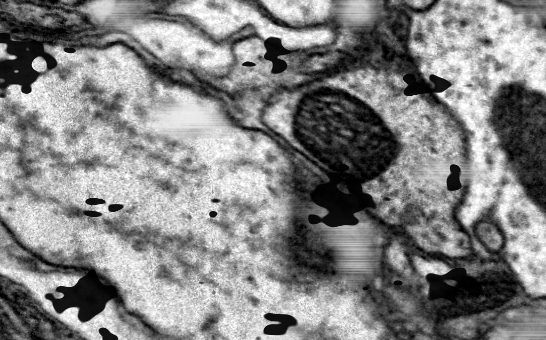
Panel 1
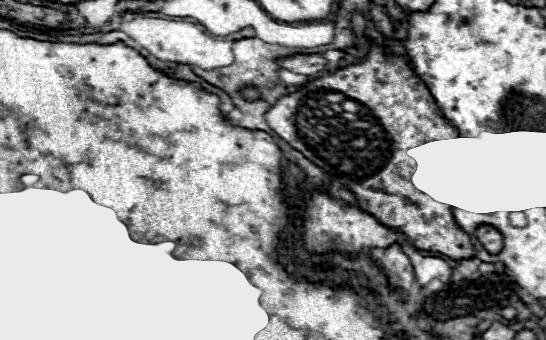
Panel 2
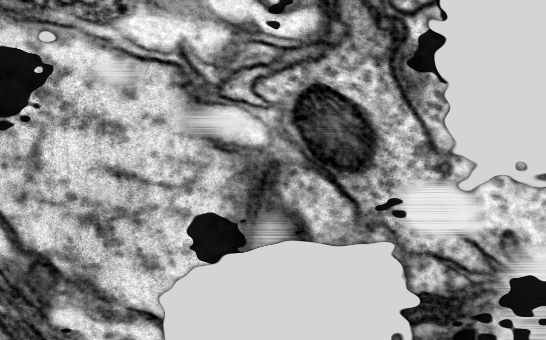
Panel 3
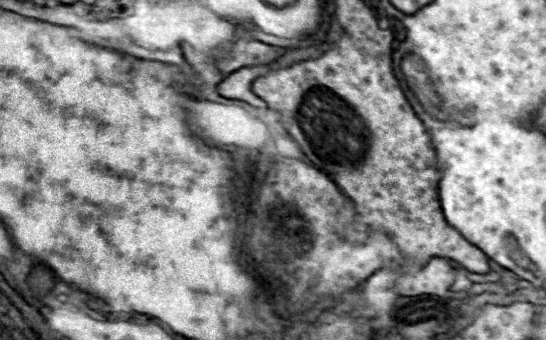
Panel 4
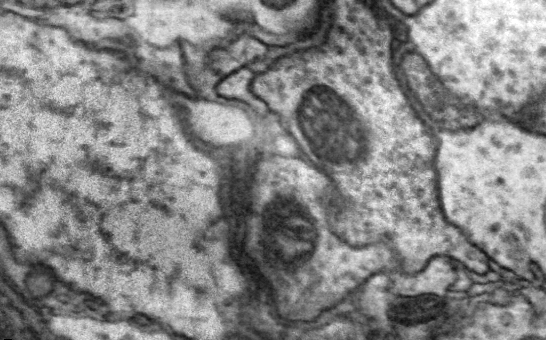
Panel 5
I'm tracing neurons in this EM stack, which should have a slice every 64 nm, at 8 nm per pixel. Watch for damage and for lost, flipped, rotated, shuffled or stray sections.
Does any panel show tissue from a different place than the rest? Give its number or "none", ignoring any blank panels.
none

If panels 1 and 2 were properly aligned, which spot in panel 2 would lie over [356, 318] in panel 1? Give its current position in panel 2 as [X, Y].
[356, 318]

